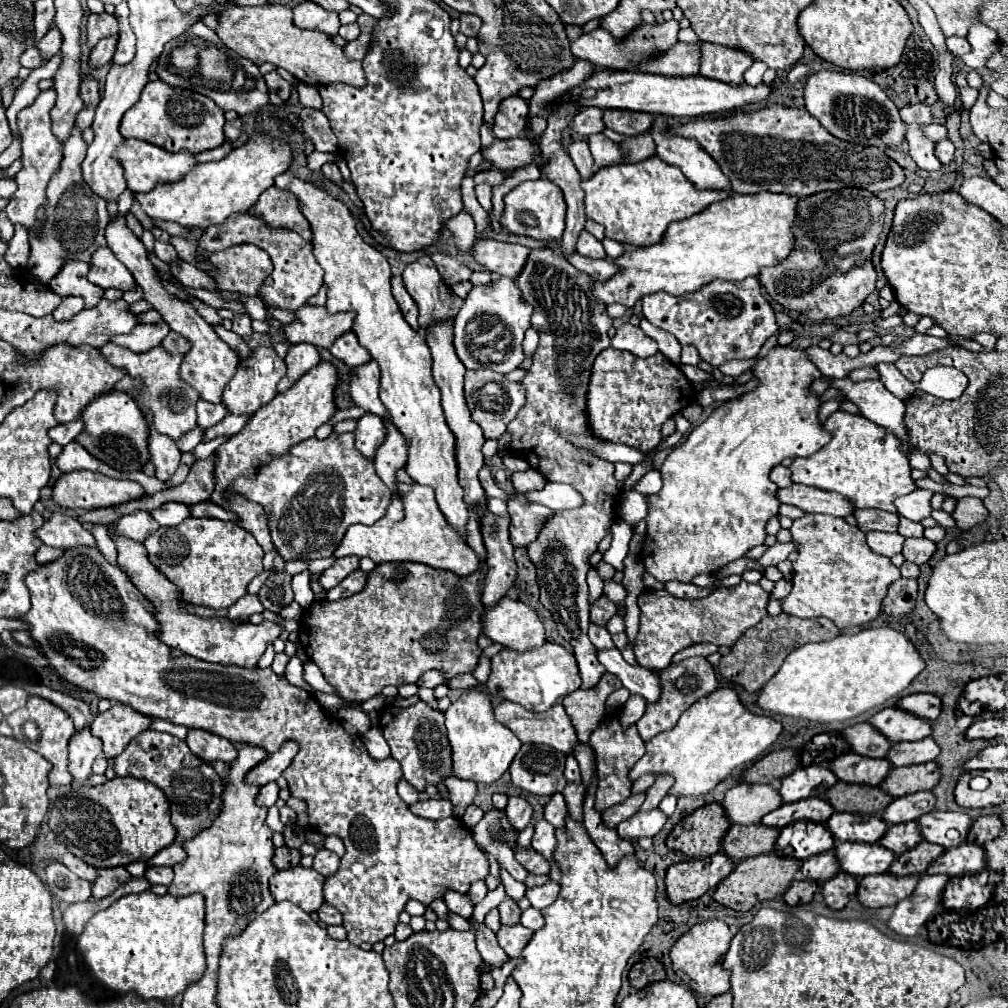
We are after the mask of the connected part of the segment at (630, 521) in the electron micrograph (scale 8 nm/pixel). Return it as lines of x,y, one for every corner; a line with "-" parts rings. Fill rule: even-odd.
628,490
622,494
622,520
628,526
636,526
646,518
646,498
636,490

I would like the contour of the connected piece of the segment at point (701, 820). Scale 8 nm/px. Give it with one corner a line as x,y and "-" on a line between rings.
708,804
682,818
670,832
666,844
672,850
682,850
688,858
710,856
720,850
722,838
730,830
730,822
720,804

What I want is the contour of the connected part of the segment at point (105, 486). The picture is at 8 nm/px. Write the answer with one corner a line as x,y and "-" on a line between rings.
74,470
74,472
66,472
58,478
58,482
52,486
52,500
60,506
60,508
68,508
68,510
76,510
76,508
84,508
84,510
94,510
94,508
108,508
108,506
118,506
122,502
140,498
144,494
142,486
132,482
132,480
116,480
116,478
108,478
100,472
92,472
92,470

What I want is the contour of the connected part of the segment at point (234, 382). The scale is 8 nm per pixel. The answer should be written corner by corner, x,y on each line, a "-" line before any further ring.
258,346
254,350
254,354
248,360
242,360
238,366
236,376
228,382
228,386
224,388
224,396
222,396
222,404
226,406
226,410
230,414
240,414
240,416
252,416
258,408
266,406
278,392
276,386
278,382
286,376
286,364
282,358
276,356
274,348
268,346

